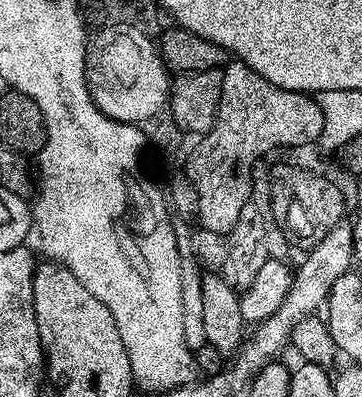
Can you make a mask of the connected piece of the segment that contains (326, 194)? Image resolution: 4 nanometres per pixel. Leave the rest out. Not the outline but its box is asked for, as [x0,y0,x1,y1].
[270,165,346,244]

